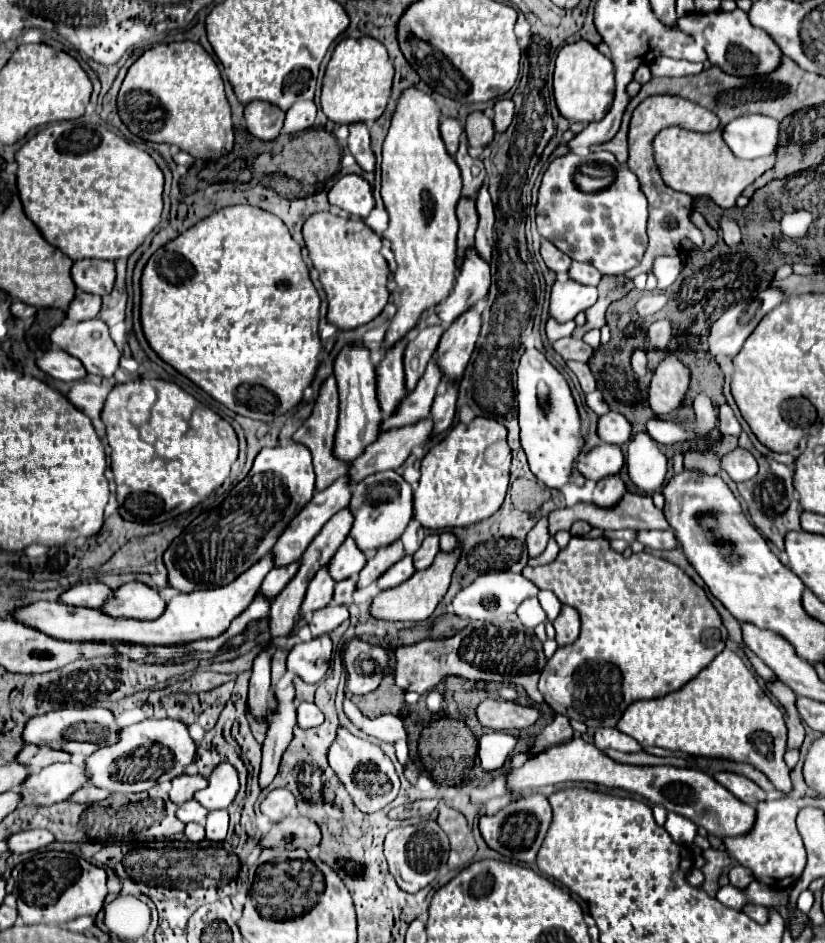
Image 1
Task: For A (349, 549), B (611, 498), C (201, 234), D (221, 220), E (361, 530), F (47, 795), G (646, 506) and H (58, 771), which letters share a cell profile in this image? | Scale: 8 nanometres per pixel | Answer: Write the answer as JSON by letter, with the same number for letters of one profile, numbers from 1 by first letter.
{"A":1,"B":2,"C":3,"D":3,"E":4,"F":5,"G":6,"H":5}

